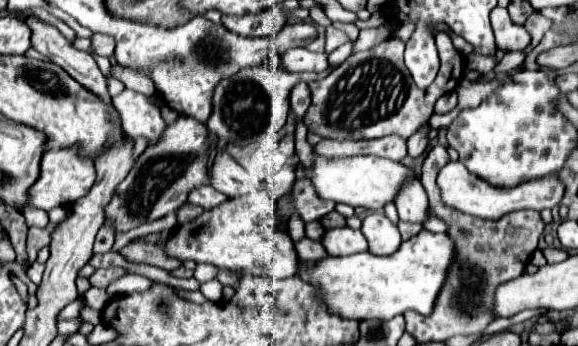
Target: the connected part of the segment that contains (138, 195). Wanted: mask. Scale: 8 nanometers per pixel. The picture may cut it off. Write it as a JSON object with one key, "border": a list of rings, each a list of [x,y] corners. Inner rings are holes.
{"border":[[[178,116],[172,126],[166,126],[162,140],[142,152],[130,174],[116,188],[112,202],[106,206],[106,216],[114,218],[116,232],[124,232],[176,212],[186,202],[192,188],[208,184],[206,166],[210,148],[204,144],[204,134],[206,128],[202,122],[190,116]]]}

